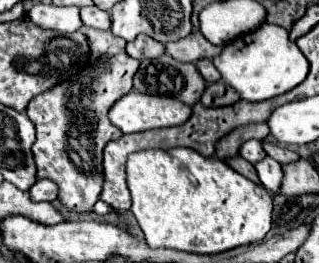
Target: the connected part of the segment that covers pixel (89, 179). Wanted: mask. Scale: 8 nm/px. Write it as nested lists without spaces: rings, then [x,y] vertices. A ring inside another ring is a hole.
[[[82,28],[82,32],[90,46],[88,64],[70,80],[34,96],[26,106],[26,116],[36,124],[32,152],[38,166],[38,178],[50,178],[58,184],[58,200],[66,208],[92,212],[104,180],[102,150],[110,140],[122,136],[122,132],[110,124],[108,110],[132,90],[132,78],[140,62],[126,54],[126,40],[114,36],[110,30]]]

